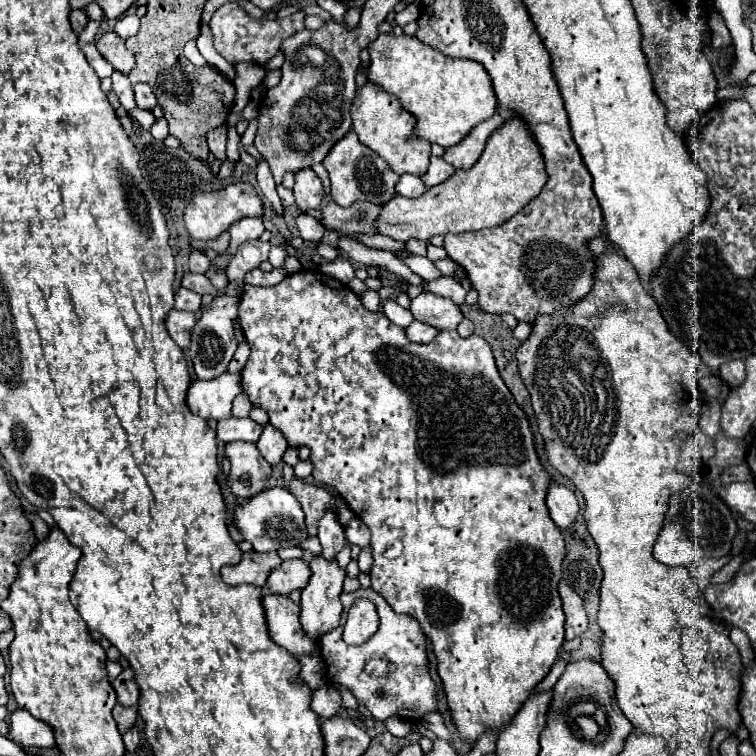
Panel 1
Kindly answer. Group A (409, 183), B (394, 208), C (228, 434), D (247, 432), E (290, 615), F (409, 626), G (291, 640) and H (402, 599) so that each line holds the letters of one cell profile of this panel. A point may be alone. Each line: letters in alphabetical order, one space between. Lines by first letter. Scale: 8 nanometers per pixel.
A
B
C D
E G
F
H

